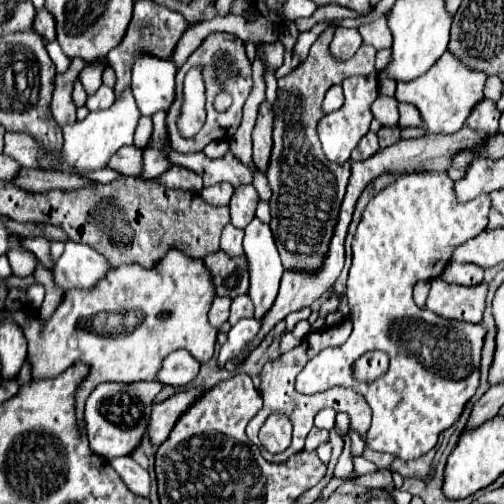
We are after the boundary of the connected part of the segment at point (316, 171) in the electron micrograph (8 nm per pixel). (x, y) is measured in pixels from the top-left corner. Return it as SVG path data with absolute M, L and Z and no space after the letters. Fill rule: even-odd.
M326 27L326 31L320 33L318 43L310 47L308 59L302 67L296 67L292 73L278 79L278 99L274 103L274 149L266 177L272 189L270 229L284 269L314 271L320 267L350 177L350 163L336 165L328 161L316 135L316 123L324 117L320 107L324 93L328 87L342 83L346 77L376 71L376 49L372 49L372 45L362 45L348 61L334 59L328 51L332 33L334 27Z

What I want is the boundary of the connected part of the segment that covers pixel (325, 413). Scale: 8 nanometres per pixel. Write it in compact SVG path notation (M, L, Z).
M324 408L314 418L314 425L320 429L330 431L335 426L336 412L332 408Z

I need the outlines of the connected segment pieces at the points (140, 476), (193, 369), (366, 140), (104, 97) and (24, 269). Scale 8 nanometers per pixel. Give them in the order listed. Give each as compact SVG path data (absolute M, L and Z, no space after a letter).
M116 457L116 461L110 461L110 465L116 469L116 473L122 477L122 481L128 485L128 489L132 493L148 497L150 477L148 477L146 469L142 469L130 457Z
M180 349L180 351L170 353L164 359L162 369L156 375L156 381L164 383L164 385L182 387L182 385L188 385L198 375L198 367L200 367L200 363L190 353L186 353L186 349Z
M368 131L358 143L358 147L352 151L352 161L364 161L372 157L376 151L378 151L378 137L374 131Z
M102 85L94 95L88 97L86 101L86 107L90 111L98 111L98 109L106 109L114 103L114 91L108 87L108 85Z
M8 251L6 255L10 259L10 265L12 265L12 273L14 275L18 275L18 277L32 275L32 271L36 267L34 255L30 255L28 251Z

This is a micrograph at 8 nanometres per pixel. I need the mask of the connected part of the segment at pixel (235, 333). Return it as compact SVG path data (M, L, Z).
M240 319L228 333L228 341L222 345L220 349L220 357L218 357L218 363L224 365L228 359L236 357L242 349L246 349L252 339L258 335L260 331L260 321L258 319Z

